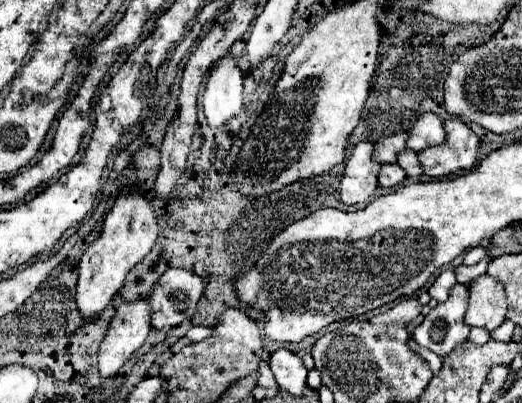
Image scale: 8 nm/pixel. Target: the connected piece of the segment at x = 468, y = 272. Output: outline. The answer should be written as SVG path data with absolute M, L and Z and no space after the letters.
M485 258L485 260L481 260L481 262L475 264L475 266L459 266L459 268L455 268L457 282L461 282L461 284L469 284L469 282L473 282L477 276L485 274L485 272L487 272L487 264L489 264L489 260L491 260L491 258Z

